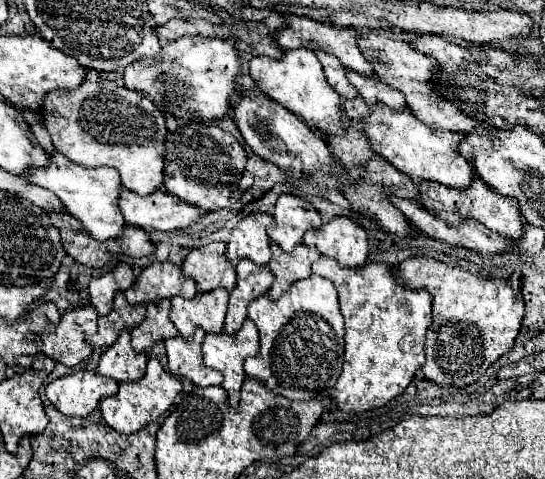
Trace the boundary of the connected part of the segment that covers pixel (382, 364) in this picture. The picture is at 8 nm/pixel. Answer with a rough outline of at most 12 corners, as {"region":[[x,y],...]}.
{"region":[[322,256],[346,322],[332,398],[386,406],[424,364],[432,296]]}

